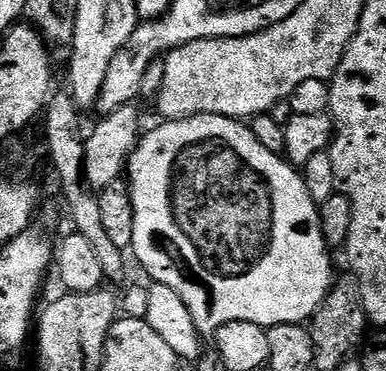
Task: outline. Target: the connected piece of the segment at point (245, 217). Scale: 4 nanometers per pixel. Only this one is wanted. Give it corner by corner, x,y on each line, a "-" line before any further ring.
198,114
192,118
177,118
174,120
160,121
160,126
156,130
151,130
140,137
139,142
135,146
134,152
131,154
131,161
128,162
125,171
126,181
131,187
131,199
133,200
133,244
131,250
137,261
143,265
143,270
148,274
151,282
160,282
169,288
173,288
173,292
177,292
177,296
181,296
181,300
185,300
185,308
189,308
189,312
193,316
193,320
197,324
200,335
211,336
216,330
220,330
225,324
230,322
248,322
249,324
257,324
264,328
270,328
277,324
300,324
306,323
315,317
323,301
327,298
327,293
331,290
333,283
336,281
337,274
331,271
331,254
325,236
321,232
321,220
319,219
319,206
313,200
313,196
309,196
309,188
305,188
305,180
302,173
296,167
292,166
282,154
274,154
269,152
269,148
265,148
265,144
261,144
261,140
257,140
257,136
251,131
250,125
246,121
238,118
226,118
225,116
217,116
216,114

